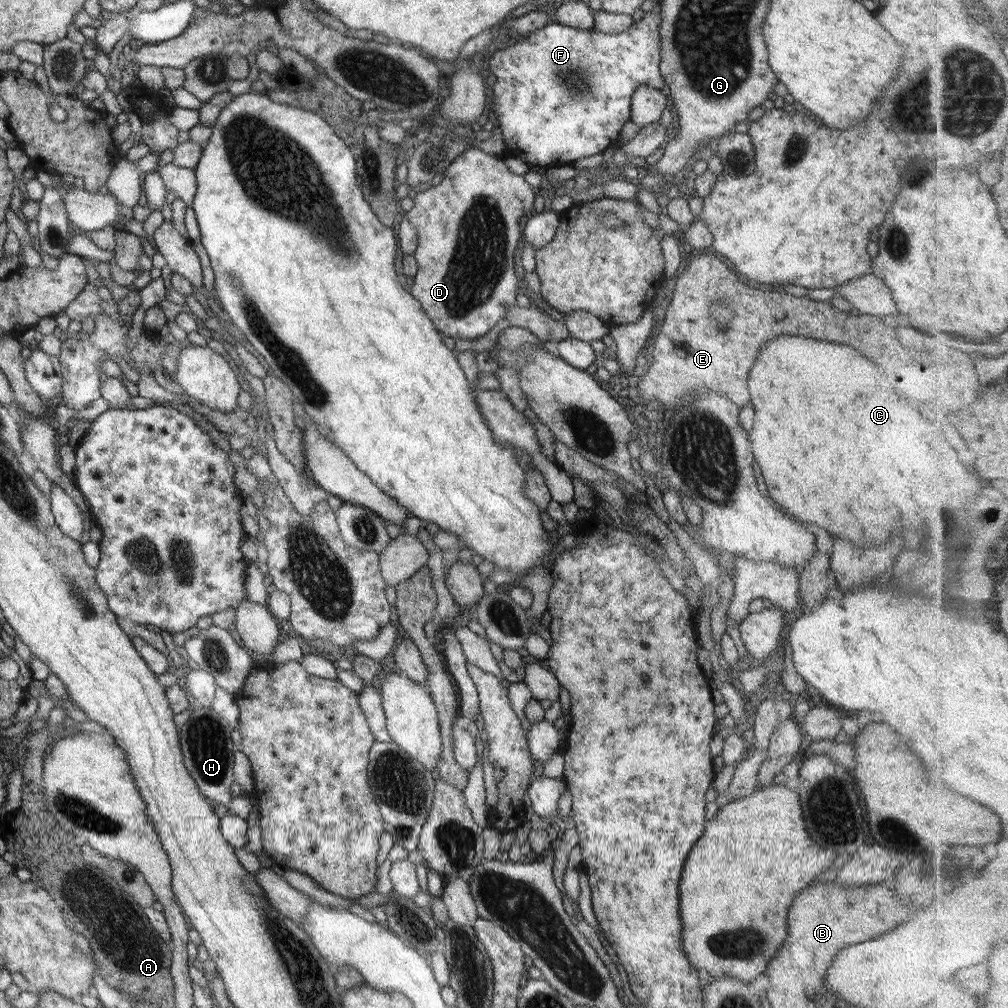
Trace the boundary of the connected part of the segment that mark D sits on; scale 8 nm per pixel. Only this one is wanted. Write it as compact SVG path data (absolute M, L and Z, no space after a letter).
M467 148L463 150L455 160L449 163L449 166L442 174L442 180L436 185L428 189L418 192L413 201L413 207L405 212L404 217L415 227L417 231L416 250L416 273L412 276L413 285L411 291L408 292L411 297L415 298L422 306L425 314L431 319L433 326L444 336L459 340L476 340L481 337L487 330L490 330L496 322L504 318L505 311L516 304L515 296L519 292L517 288L520 286L519 281L515 277L515 264L513 263L513 254L515 248L519 244L522 228L519 226L521 218L525 214L533 213L532 204L533 197L536 195L536 190L531 188L523 179L523 175L517 175L510 172L507 166L503 163L502 157L485 154L477 148Z

